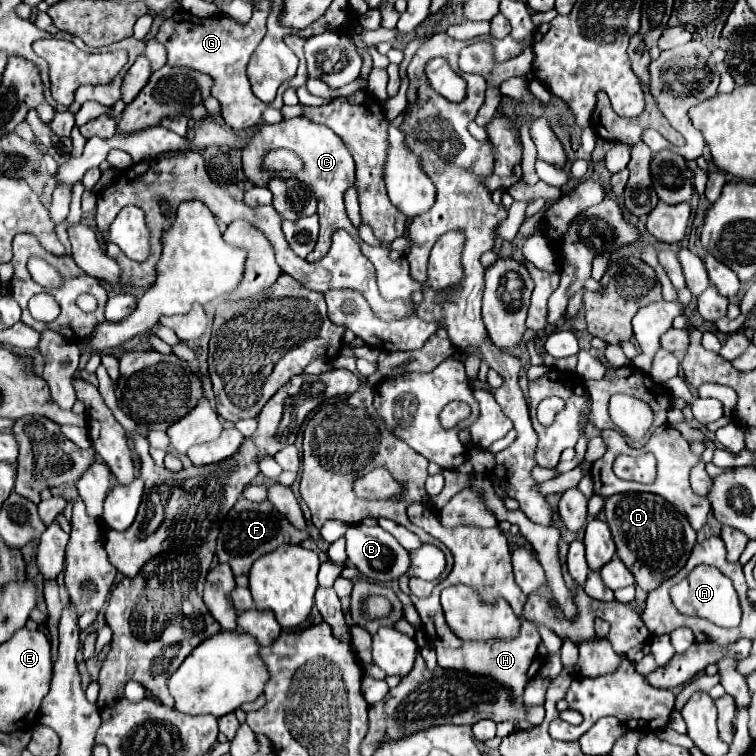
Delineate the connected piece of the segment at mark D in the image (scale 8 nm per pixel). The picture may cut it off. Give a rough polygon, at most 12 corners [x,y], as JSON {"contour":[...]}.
{"contour":[[621,492],[603,512],[645,592],[685,566],[697,532],[665,498]]}

